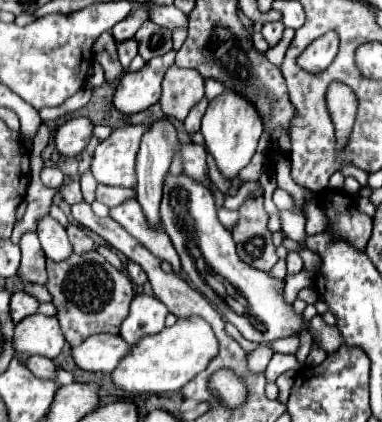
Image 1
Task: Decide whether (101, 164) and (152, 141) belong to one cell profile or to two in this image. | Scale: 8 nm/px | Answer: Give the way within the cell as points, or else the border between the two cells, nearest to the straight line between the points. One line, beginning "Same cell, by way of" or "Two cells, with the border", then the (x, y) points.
Two cells, with the border (133, 189), (136, 184), (136, 155), (139, 151), (142, 135), (144, 135), (144, 133), (149, 129), (149, 124)

